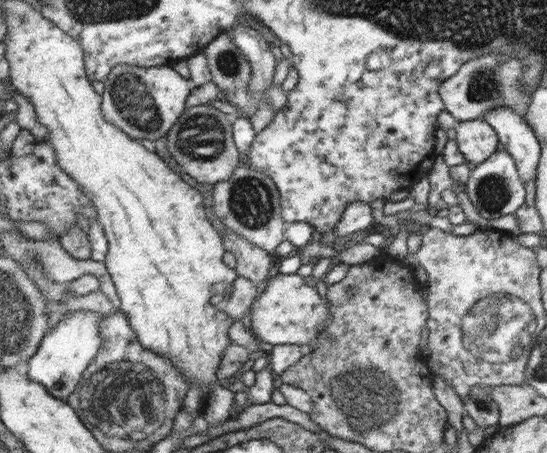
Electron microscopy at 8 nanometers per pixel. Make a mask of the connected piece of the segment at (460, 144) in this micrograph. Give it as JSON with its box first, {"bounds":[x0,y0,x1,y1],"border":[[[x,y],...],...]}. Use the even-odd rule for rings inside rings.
{"bounds":[455,119,497,163],"border":[[[483,119],[460,121],[455,126],[455,144],[466,162],[483,163],[497,148],[497,137]]]}

